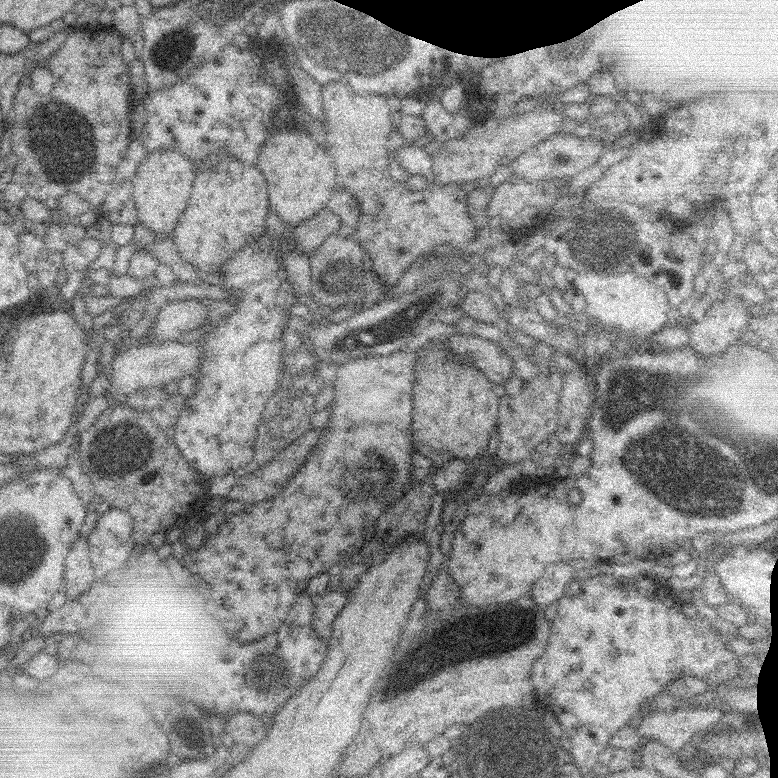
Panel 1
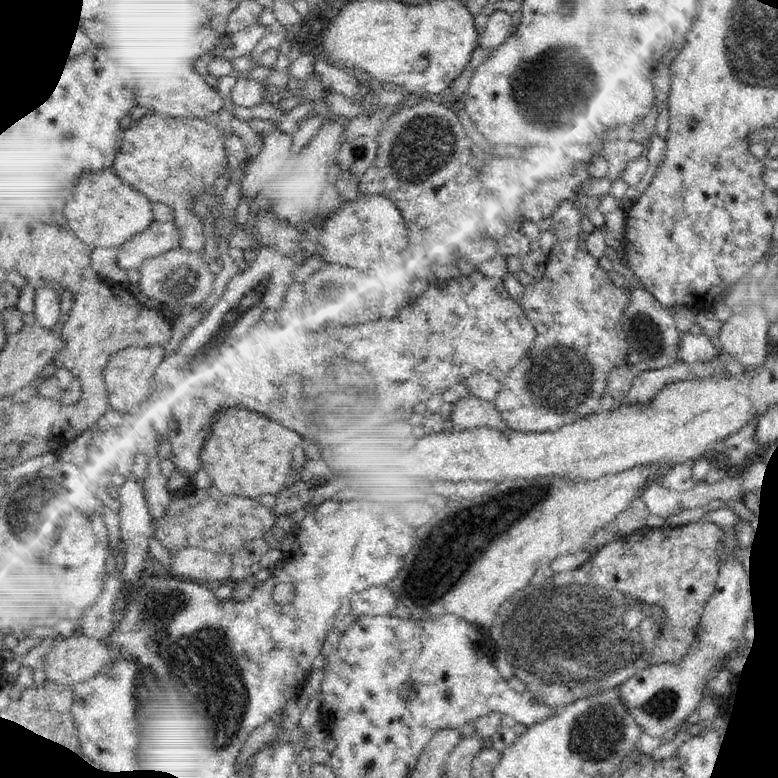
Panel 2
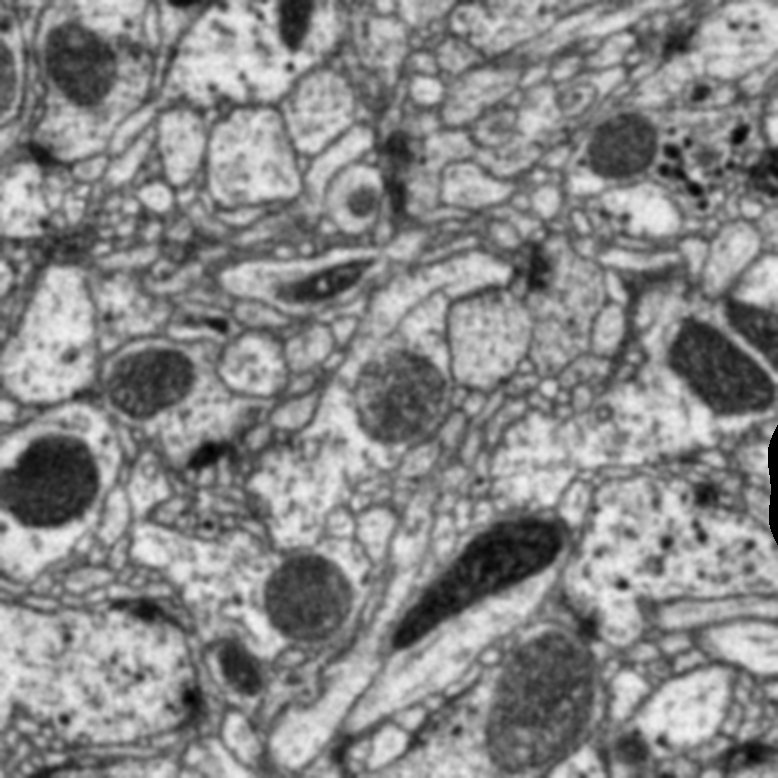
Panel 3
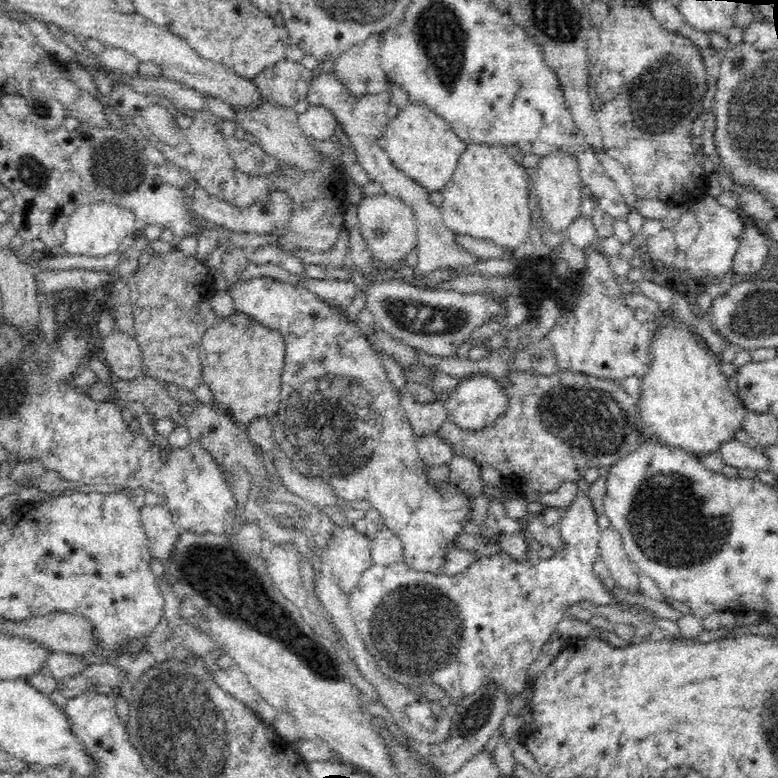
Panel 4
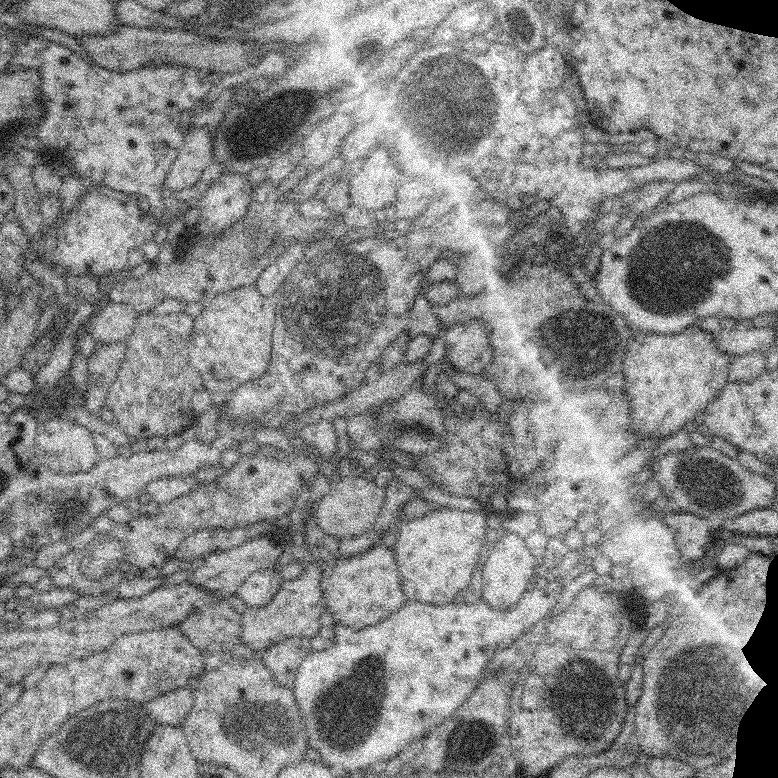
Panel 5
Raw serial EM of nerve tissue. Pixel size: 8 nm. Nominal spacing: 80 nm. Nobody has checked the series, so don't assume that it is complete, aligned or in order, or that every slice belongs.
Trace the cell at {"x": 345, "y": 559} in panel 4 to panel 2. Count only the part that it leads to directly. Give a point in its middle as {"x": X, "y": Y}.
{"x": 470, "y": 413}

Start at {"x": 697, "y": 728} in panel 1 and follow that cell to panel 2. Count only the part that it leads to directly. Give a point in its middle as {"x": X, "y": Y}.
{"x": 457, "y": 770}

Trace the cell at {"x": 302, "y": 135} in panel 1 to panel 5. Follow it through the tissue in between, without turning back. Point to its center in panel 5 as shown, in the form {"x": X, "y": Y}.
{"x": 364, "y": 590}

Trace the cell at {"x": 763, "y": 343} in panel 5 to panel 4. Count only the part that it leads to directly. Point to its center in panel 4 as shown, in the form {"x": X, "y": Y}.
{"x": 733, "y": 454}

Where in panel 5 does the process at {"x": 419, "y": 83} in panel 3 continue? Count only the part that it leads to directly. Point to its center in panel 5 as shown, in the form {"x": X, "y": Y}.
{"x": 256, "y": 590}

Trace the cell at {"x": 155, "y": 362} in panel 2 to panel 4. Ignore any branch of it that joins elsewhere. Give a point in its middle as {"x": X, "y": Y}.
{"x": 263, "y": 219}

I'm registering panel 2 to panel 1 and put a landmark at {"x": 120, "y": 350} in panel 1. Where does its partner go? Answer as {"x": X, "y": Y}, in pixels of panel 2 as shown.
{"x": 327, "y": 107}

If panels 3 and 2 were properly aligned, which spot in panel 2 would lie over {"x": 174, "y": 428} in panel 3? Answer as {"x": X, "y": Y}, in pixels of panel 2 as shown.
{"x": 459, "y": 189}

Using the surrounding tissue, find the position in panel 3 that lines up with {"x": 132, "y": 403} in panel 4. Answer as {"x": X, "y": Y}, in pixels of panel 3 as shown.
{"x": 602, "y": 384}

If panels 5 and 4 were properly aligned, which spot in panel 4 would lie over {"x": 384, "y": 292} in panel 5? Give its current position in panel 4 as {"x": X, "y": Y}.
{"x": 377, "y": 448}

